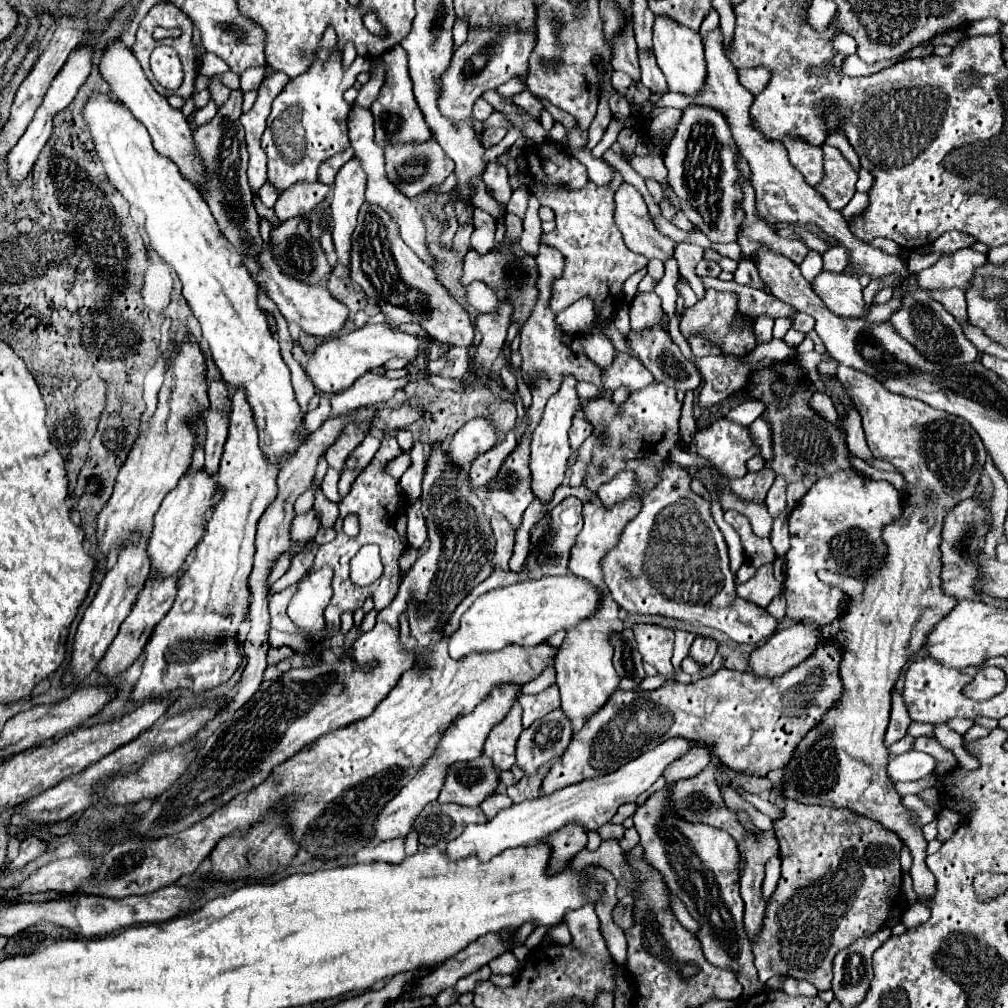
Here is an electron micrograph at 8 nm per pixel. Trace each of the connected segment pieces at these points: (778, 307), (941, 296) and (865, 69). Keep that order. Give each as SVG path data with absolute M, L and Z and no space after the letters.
M699 277L705 288L713 288L722 291L722 288L734 292L740 296L740 312L752 318L758 318L762 314L770 316L770 318L778 318L778 316L790 316L792 308L786 306L784 302L780 302L778 298L766 294L764 290L756 290L747 285L737 284L734 280L722 281L712 277Z
M948 290L948 292L934 292L934 298L936 300L940 300L946 308L948 308L948 312L958 320L958 322L962 322L962 320L966 320L966 302L964 302L964 292L960 292L960 290Z
M852 54L852 56L848 56L844 62L842 62L842 66L838 68L838 72L842 74L842 76L868 76L868 74L874 74L874 72L880 72L882 68L886 68L890 64L890 60L886 60L886 62L882 62L882 64L864 64L856 54Z

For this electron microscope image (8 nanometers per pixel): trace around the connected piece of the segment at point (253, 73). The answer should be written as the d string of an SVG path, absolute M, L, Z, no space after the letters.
M248 68L248 70L240 76L240 90L242 90L242 92L258 90L258 86L260 86L262 80L264 80L262 68Z

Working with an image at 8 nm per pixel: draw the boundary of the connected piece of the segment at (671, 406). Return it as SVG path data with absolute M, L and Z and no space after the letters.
M656 382L654 386L630 396L622 406L614 406L610 398L596 398L590 400L584 410L586 418L594 426L594 432L606 430L610 440L606 446L594 448L592 466L588 470L584 486L592 492L598 492L600 484L612 480L622 468L630 468L636 472L638 482L644 488L652 488L658 482L658 468L668 462L668 450L678 444L678 420L682 412L682 402L678 402L676 390Z

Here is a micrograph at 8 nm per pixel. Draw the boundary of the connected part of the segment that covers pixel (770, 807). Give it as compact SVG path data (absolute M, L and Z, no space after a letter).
M733 788L738 794L740 794L746 801L750 802L755 808L762 813L770 816L772 820L780 819L784 817L784 810L779 805L771 804L768 800L760 798L760 795L750 794L740 790L739 788Z

